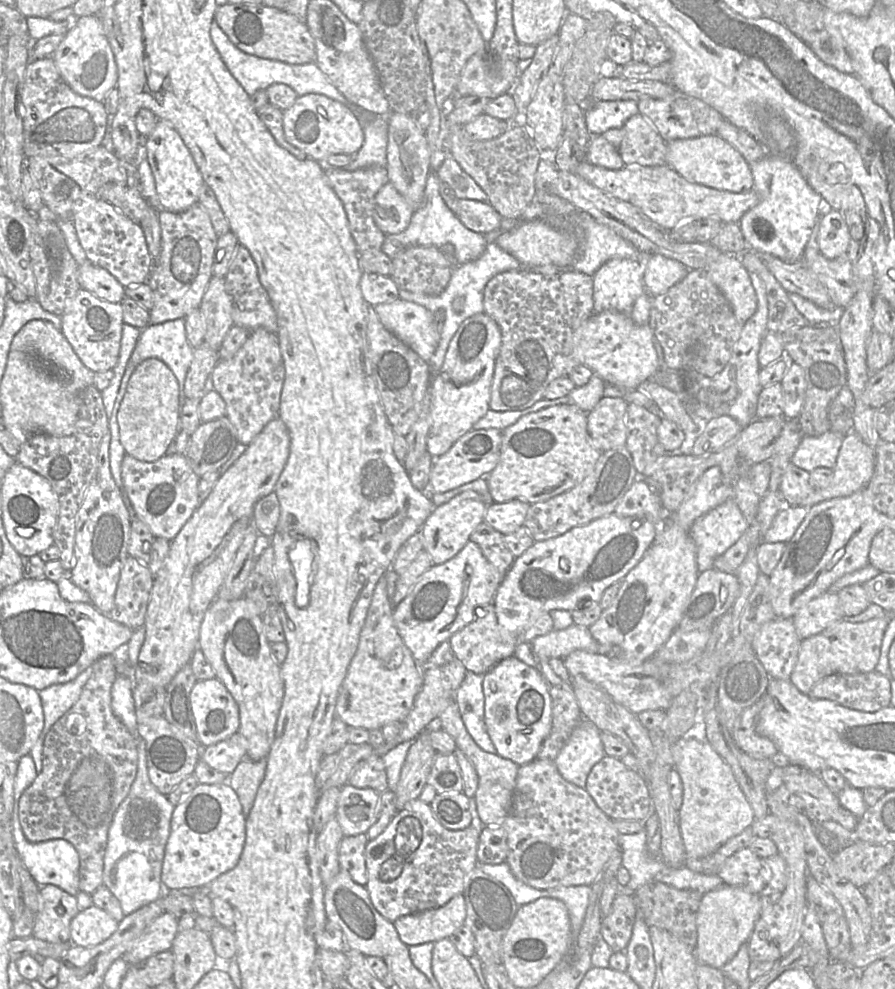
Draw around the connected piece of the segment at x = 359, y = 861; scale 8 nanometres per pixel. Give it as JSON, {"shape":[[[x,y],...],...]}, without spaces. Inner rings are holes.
{"shape":[[[366,833],[356,836],[344,836],[338,850],[341,869],[348,872],[351,878],[362,886],[365,886],[368,881],[364,855],[368,841]]]}

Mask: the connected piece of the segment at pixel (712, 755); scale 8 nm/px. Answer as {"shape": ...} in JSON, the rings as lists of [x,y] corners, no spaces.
{"shape":[[[682,737],[672,744],[671,753],[683,784],[683,803],[678,814],[686,857],[702,858],[751,826],[754,812],[731,767],[707,740]]]}

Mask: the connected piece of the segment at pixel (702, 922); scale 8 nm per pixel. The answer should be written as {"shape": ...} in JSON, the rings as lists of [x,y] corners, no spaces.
{"shape":[[[726,883],[705,893],[697,912],[697,946],[694,954],[698,962],[722,969],[749,940],[762,912],[761,894],[750,893]]]}

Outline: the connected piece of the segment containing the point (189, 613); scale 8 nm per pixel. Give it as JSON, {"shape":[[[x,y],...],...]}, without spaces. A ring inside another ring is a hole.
{"shape":[[[273,418],[261,431],[261,433],[252,441],[250,445],[248,445],[245,452],[239,457],[239,459],[224,473],[222,474],[216,484],[214,485],[211,493],[208,497],[198,506],[198,508],[194,511],[189,520],[185,523],[176,537],[170,542],[169,552],[163,562],[162,567],[158,571],[157,575],[154,577],[153,586],[151,590],[151,596],[149,599],[149,603],[147,606],[147,611],[145,614],[145,622],[143,628],[145,629],[145,639],[143,645],[140,649],[138,655],[138,661],[133,668],[133,683],[146,683],[153,686],[161,686],[166,687],[171,682],[176,673],[187,663],[189,663],[193,652],[199,648],[199,633],[200,626],[204,615],[212,604],[212,602],[216,599],[219,588],[221,587],[225,576],[227,575],[229,568],[234,560],[236,552],[241,545],[241,542],[244,538],[244,535],[247,531],[247,528],[252,525],[252,515],[255,504],[268,495],[271,492],[274,492],[275,485],[285,467],[285,464],[288,460],[290,452],[290,436],[288,429],[284,422],[279,418]]]}

